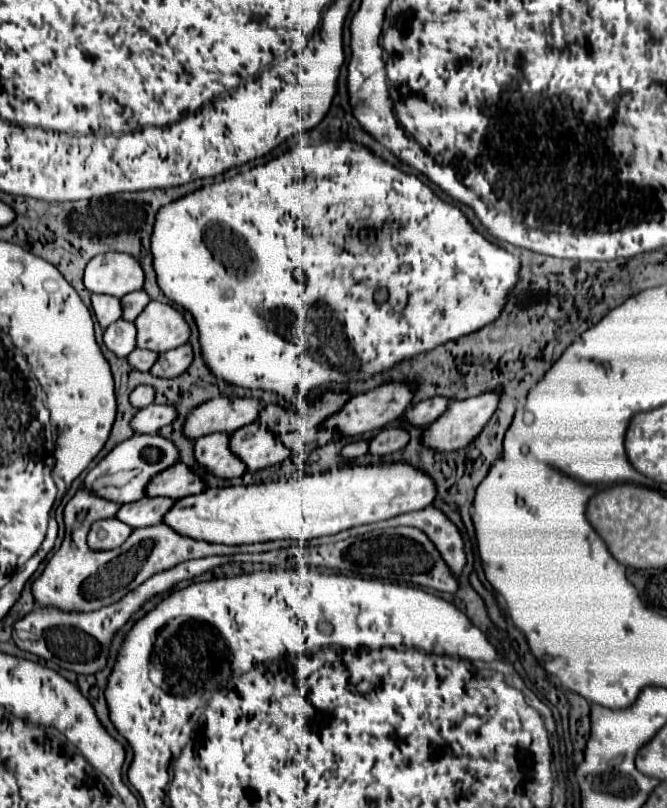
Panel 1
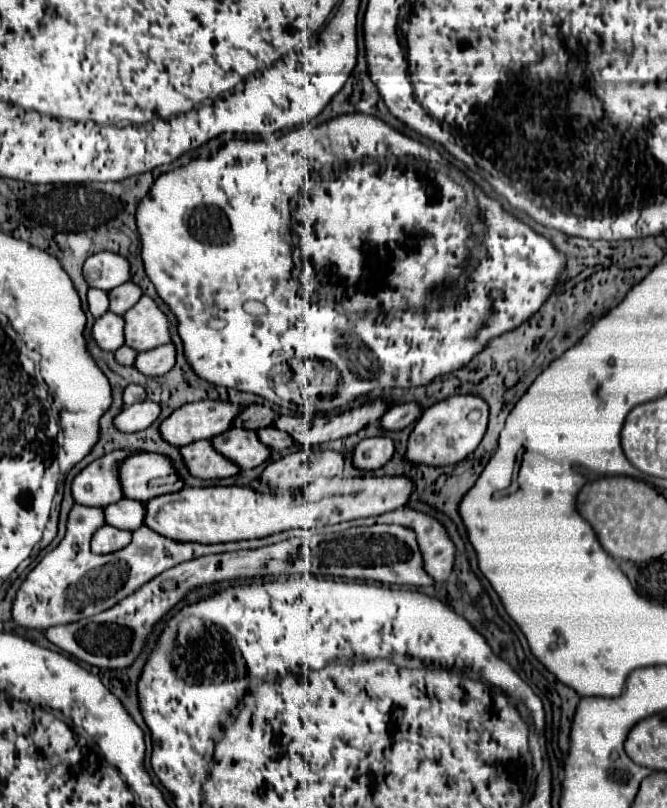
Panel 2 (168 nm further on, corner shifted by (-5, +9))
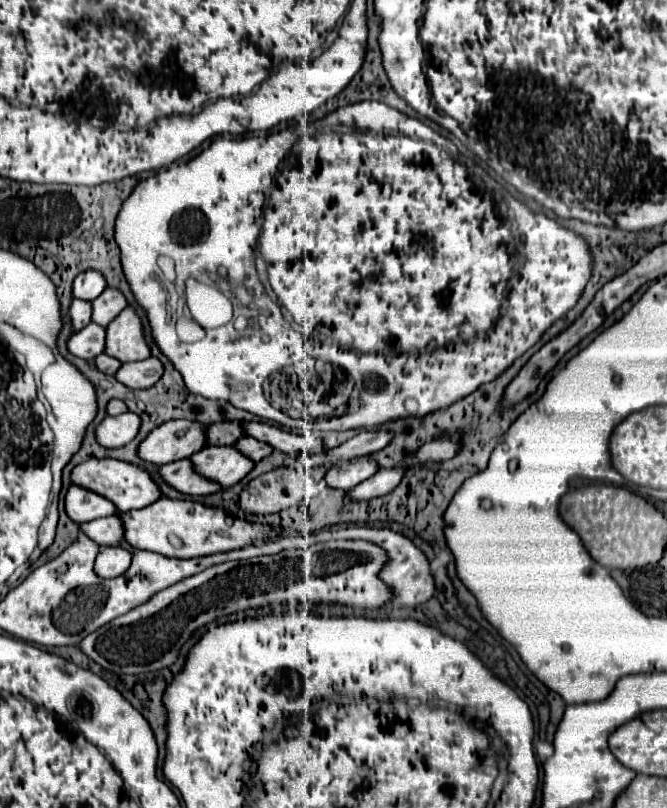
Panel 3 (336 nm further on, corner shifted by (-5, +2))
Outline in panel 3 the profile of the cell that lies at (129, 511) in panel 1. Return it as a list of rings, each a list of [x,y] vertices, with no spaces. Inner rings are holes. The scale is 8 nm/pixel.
[[[116,514],[80,524],[80,532],[94,540],[98,546],[116,546],[122,540],[122,524]]]

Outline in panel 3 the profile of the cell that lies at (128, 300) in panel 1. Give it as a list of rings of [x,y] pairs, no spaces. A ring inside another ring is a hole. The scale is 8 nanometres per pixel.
[[[106,288],[98,298],[92,300],[92,322],[94,324],[110,324],[110,320],[114,320],[114,316],[118,316],[118,312],[122,312],[122,308],[126,308],[126,298],[122,296],[120,290],[114,288]]]

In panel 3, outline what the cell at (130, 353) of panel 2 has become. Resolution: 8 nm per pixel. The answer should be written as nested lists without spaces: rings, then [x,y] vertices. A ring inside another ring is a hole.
[[[98,354],[98,356],[94,358],[94,366],[96,366],[100,372],[104,372],[104,374],[114,374],[114,372],[120,368],[120,362],[114,360],[112,356]]]

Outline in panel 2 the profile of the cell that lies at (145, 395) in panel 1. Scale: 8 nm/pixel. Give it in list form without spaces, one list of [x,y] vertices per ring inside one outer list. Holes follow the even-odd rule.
[[[128,385],[126,387],[126,391],[124,391],[124,403],[126,405],[132,405],[132,403],[144,401],[144,399],[148,399],[148,395],[146,395],[146,389],[142,385]]]

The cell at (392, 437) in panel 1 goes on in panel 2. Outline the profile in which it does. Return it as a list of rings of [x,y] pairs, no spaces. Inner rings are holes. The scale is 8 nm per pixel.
[[[368,437],[364,441],[360,441],[354,449],[354,465],[358,469],[378,469],[382,467],[390,457],[394,455],[394,441],[390,437]]]

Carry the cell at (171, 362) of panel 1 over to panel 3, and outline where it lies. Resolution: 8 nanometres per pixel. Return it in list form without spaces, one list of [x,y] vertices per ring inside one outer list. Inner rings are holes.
[[[146,358],[140,362],[128,362],[128,364],[122,364],[114,376],[120,384],[124,384],[132,390],[150,388],[160,380],[162,364],[156,358]]]

